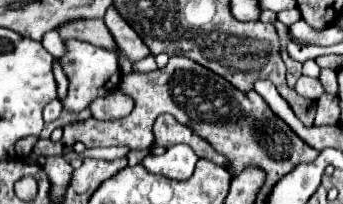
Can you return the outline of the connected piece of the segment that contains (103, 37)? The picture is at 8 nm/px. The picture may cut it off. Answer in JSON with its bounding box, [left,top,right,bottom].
[56,18,118,52]

